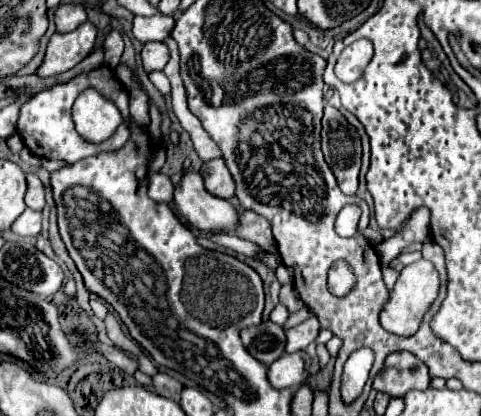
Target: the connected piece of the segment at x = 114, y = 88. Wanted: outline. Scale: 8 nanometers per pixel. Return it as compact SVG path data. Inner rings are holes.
M100 66L100 68L94 68L92 72L88 74L80 74L80 76L74 76L72 80L68 80L66 84L56 84L52 90L44 90L44 92L38 92L36 96L32 96L28 102L24 102L20 106L20 116L18 116L18 132L26 144L26 148L38 156L38 158L56 158L56 160L64 160L64 162L78 162L82 158L88 158L88 156L94 156L94 154L100 154L100 152L110 152L110 150L118 150L122 148L128 138L130 138L130 130L128 130L128 122L130 122L130 116L128 116L128 100L130 100L130 94L126 90L126 86L122 86L110 68L106 66ZM84 88L96 88L100 94L104 94L106 98L110 98L118 110L122 112L122 118L124 122L118 126L118 130L104 142L100 144L94 144L94 142L88 142L84 140L76 128L74 128L74 122L72 122L72 116L70 116L70 110L72 110L72 104L76 100L76 96L84 90Z

